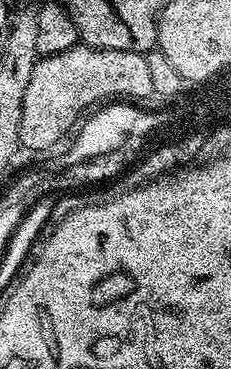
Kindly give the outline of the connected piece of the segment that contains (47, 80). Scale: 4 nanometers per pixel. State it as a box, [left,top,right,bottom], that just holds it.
[19,43,155,148]

